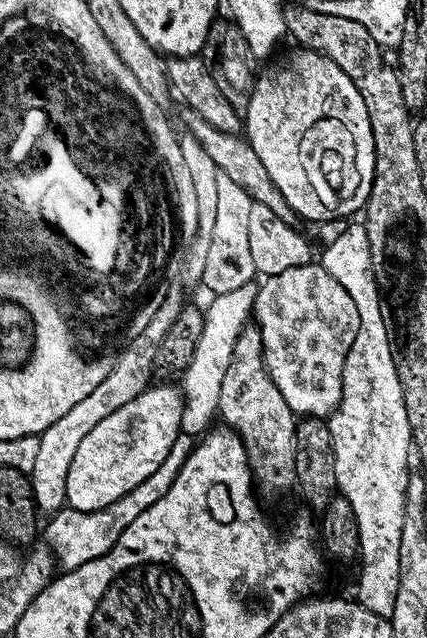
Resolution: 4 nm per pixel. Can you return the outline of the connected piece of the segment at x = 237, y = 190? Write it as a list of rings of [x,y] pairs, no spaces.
[[[216,176],[216,189],[220,197],[216,199],[216,224],[212,227],[212,244],[208,248],[208,264],[204,264],[203,287],[210,289],[211,295],[232,292],[243,284],[254,282],[256,271],[252,264],[252,252],[248,248],[248,208],[250,197],[240,184],[228,176]]]

